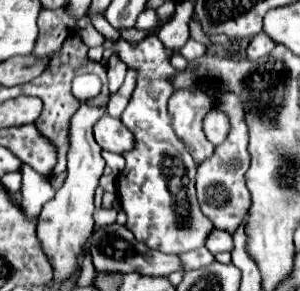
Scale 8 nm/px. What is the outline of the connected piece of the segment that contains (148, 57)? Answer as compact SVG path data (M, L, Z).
M157 35L143 39L135 47L119 39L115 45L105 49L103 57L107 59L111 53L117 53L127 67L137 69L137 87L121 115L123 125L137 139L135 149L123 153L125 169L117 181L117 197L127 213L127 227L137 241L163 253L185 253L203 247L213 231L213 223L201 213L195 195L197 165L173 133L171 119L167 115L167 99L171 97L173 87L165 81L165 77L177 71L171 67L167 51Z

